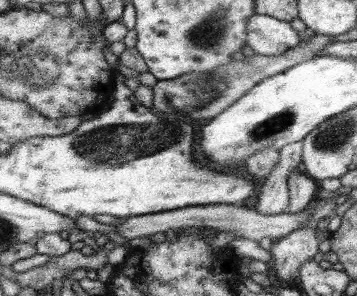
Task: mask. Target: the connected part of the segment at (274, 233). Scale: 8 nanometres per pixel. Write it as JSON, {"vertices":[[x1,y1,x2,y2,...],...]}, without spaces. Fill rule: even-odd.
{"vertices":[[209,204,209,206,187,206,183,210,167,210,163,214,143,214,143,216,131,216,131,218,123,218,119,220,117,226,111,226,115,230,115,234,119,238,125,240,137,240,137,238,149,238,153,234,165,234,165,230,183,230,183,228,209,228,215,232,225,232,225,234,233,234,237,238,243,240,251,240,251,242,259,242,259,238,271,238,271,242,277,242,279,238,283,238,289,232,295,232,297,228,301,228,305,218,305,210,301,214,273,214,273,216,265,216,259,214,255,208,243,208,243,206,231,206,231,204]]}

